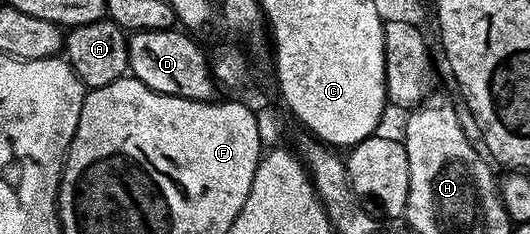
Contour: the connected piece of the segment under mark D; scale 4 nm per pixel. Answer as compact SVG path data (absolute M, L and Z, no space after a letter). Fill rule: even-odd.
M176 27L166 31L131 34L128 37L128 68L131 76L159 93L185 97L191 101L213 100L215 93L212 92L218 89L218 85L212 75L210 57L200 50L195 39L195 36Z

